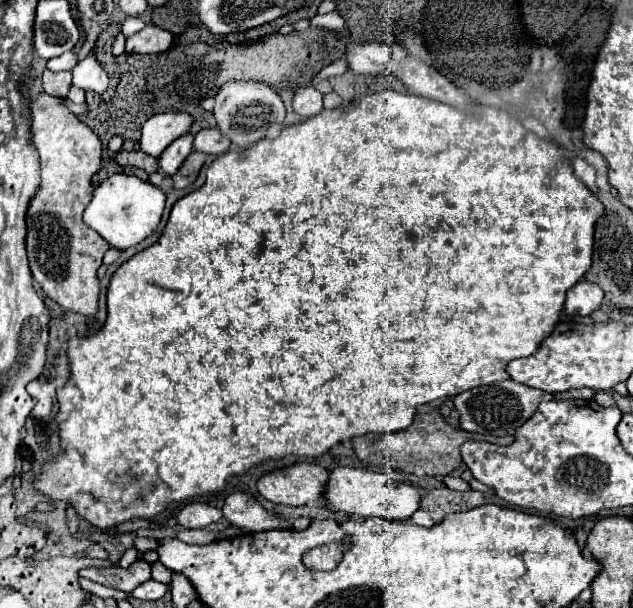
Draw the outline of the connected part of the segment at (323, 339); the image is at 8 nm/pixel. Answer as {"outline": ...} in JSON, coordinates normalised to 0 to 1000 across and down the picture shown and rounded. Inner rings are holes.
{"outline":[[[599,148],[580,158],[567,158],[548,171],[539,171],[536,178],[526,181],[510,181],[494,194],[485,194],[472,204],[453,207],[444,214],[438,227],[415,227],[406,237],[387,243],[387,247],[365,247],[349,257],[343,257],[333,273],[327,276],[327,299],[289,322],[270,345],[267,365],[254,385],[254,391],[229,408],[226,414],[213,418],[207,428],[194,431],[185,447],[179,451],[169,477],[169,530],[163,543],[156,543],[150,553],[141,556],[112,556],[106,569],[106,582],[112,589],[112,622],[103,632],[103,638],[90,641],[90,658],[93,658],[93,678],[87,691],[93,694],[93,717],[100,727],[100,750],[81,750],[74,766],[68,770],[65,783],[55,783],[55,803],[84,822],[106,822],[112,832],[118,832],[122,845],[134,852],[137,859],[150,862],[153,868],[175,868],[185,865],[204,852],[239,852],[251,845],[264,829],[283,826],[292,819],[305,819],[308,813],[324,813],[324,809],[340,809],[355,799],[355,789],[371,780],[390,776],[397,766],[406,760],[415,760],[422,753],[447,753],[457,747],[466,750],[507,750],[517,743],[523,734],[551,724],[558,717],[570,717],[580,711],[599,711],[599,714],[618,714],[630,711],[649,701],[656,671],[662,664],[678,664],[690,655],[703,651],[722,651],[731,641],[744,641],[750,635],[766,635],[766,632],[782,632],[791,628],[801,618],[798,602],[807,592],[817,589],[833,589],[845,579],[845,572],[855,569],[855,563],[874,546],[874,539],[883,530],[883,520],[889,513],[889,497],[893,484],[899,474],[905,474],[924,447],[934,441],[934,418],[937,418],[937,401],[940,401],[940,368],[949,362],[956,352],[953,336],[943,329],[943,322],[927,309],[921,296],[908,289],[905,266],[896,257],[896,250],[877,237],[870,227],[852,227],[839,214],[833,214],[820,191],[814,184],[795,184],[791,178],[782,174],[763,174],[750,171],[744,184],[731,184],[719,174],[652,158],[652,155],[633,155],[624,148]]]}

